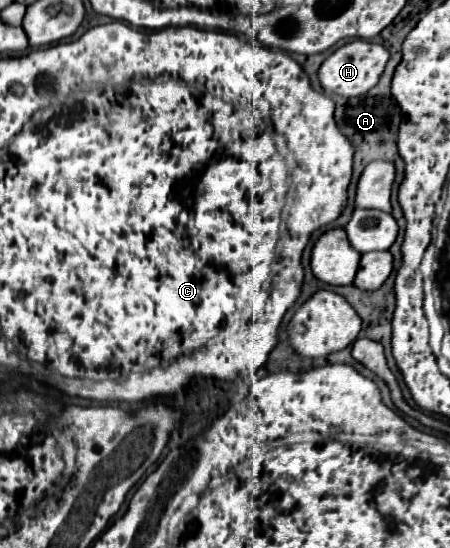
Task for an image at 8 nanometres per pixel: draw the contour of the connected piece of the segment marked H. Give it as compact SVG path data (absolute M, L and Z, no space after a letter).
M353 40L353 42L347 42L345 46L337 48L321 64L321 68L317 72L319 84L321 84L321 88L327 94L337 94L337 96L345 96L345 98L349 98L349 96L361 96L361 94L369 92L377 84L377 80L379 80L379 76L381 76L381 72L385 68L385 64L387 64L387 60L389 60L389 52L381 44L377 44L377 42L371 42L371 40Z

